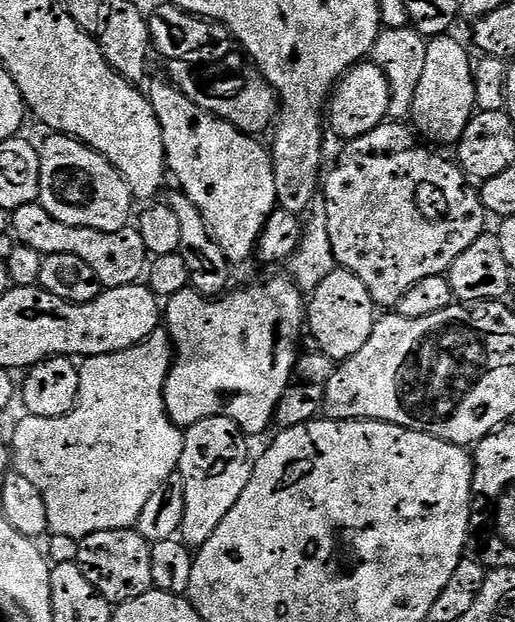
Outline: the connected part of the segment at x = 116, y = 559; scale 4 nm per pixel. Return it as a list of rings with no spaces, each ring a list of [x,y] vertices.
[[[139,530],[103,531],[79,540],[80,548],[75,562],[86,573],[86,581],[103,599],[113,605],[134,601],[146,592],[153,590],[153,568],[150,566],[152,544],[140,536]]]

